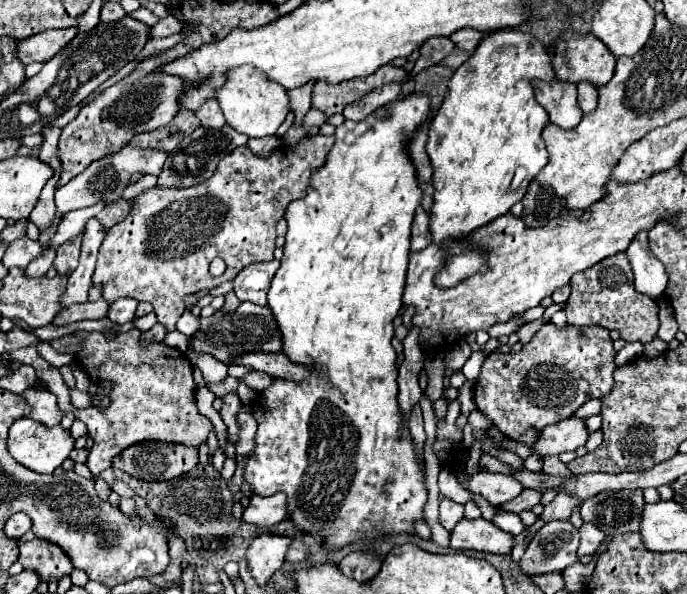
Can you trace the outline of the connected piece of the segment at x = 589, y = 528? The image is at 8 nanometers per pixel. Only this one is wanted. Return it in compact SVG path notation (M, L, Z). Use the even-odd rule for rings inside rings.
M584 524L580 528L580 548L578 548L578 556L586 556L586 554L594 554L600 544L606 540L606 534L602 530L598 530L594 524Z

